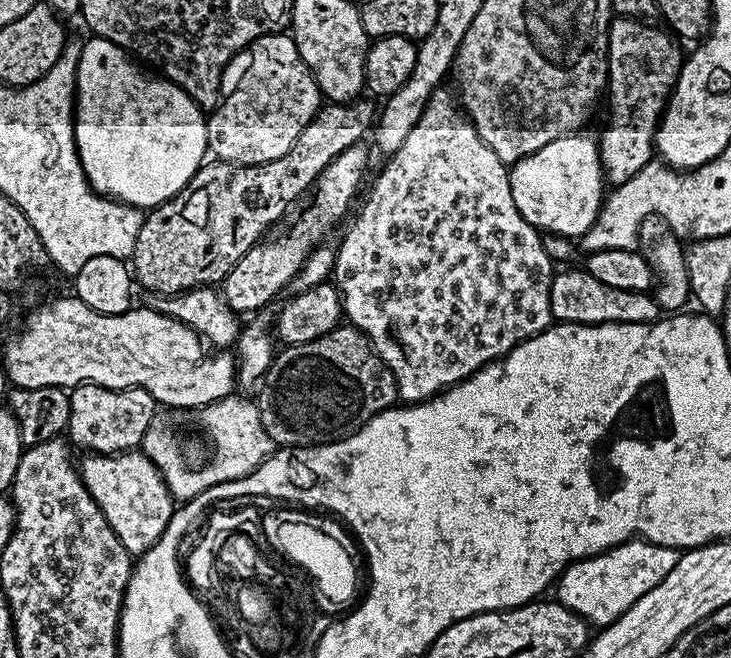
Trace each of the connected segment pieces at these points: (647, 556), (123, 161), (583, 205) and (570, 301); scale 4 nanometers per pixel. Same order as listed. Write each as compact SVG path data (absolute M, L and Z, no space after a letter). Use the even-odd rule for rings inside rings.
M633 538L597 556L572 561L560 573L554 585L554 596L558 603L587 620L589 625L612 624L619 616L626 614L626 610L630 610L642 594L650 594L650 590L654 590L654 586L658 586L670 570L674 570L680 557L677 549Z
M88 38L79 53L74 123L76 149L84 177L99 196L119 200L132 208L151 210L165 204L188 185L209 155L205 113L192 101L190 94L186 94L186 90L179 88L173 80L165 80L163 76L145 70L129 53L106 38Z
M585 134L563 136L550 146L542 146L534 154L522 158L511 165L508 177L510 178L510 194L514 194L514 206L518 206L518 214L530 222L541 233L553 236L567 236L579 238L586 234L586 230L596 220L600 206L606 195L606 181L604 169L600 167L600 150L595 139Z
M583 270L557 271L553 275L550 286L550 310L553 321L565 324L651 324L662 316L660 305L648 292L602 286L598 278Z

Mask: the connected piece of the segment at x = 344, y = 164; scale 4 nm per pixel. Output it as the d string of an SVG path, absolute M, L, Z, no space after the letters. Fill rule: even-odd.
M363 143L350 146L338 158L334 158L322 170L311 193L312 205L285 230L281 236L273 240L261 239L240 261L226 274L222 282L224 301L232 307L233 312L256 314L267 309L276 295L283 293L287 284L302 270L303 264L313 249L332 232L332 227L343 218L352 204L352 199L360 192L360 183L364 180L364 171L368 168L368 152Z

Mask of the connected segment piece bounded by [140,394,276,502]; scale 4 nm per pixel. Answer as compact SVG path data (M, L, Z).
M227 396L201 409L199 416L212 444L212 460L200 471L186 462L180 444L170 429L153 424L146 431L140 445L141 451L154 462L175 501L192 500L210 486L222 485L226 481L248 476L266 457L275 452L276 445L261 424L259 405L255 401L250 402L238 396Z

